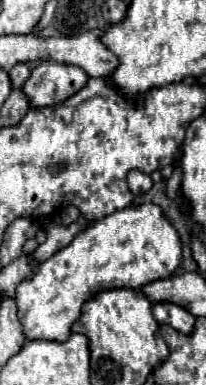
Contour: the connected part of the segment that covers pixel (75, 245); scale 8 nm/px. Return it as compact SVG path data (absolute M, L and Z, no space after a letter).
M155 203L131 205L127 209L115 211L101 221L91 223L85 231L81 231L69 247L57 251L47 261L35 267L35 273L29 281L19 283L17 287L17 309L19 319L25 329L27 339L49 339L49 341L65 341L71 335L71 325L81 317L83 305L99 295L101 291L111 289L139 289L145 283L171 277L181 263L181 239L177 229L165 217L165 211Z

